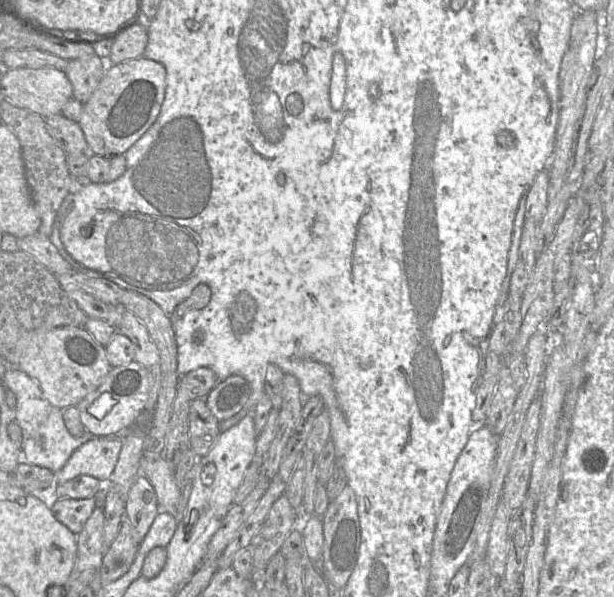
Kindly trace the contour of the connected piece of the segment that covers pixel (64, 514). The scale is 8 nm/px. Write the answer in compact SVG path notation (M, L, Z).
M60 498L53 504L51 512L59 522L78 535L95 508L95 498Z

